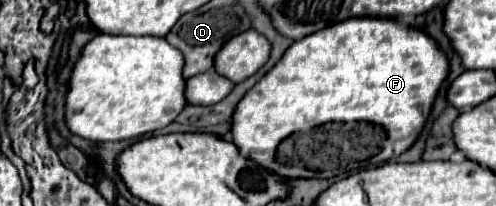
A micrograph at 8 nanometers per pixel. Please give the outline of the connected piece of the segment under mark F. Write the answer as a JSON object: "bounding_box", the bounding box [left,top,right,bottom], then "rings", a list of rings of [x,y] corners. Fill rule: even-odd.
{"bounding_box":[233,16,449,178],"rings":[[[377,16],[349,18],[315,34],[309,34],[299,42],[293,42],[281,62],[267,76],[263,76],[263,80],[253,86],[239,102],[233,114],[233,142],[253,162],[289,178],[287,164],[277,160],[277,146],[281,144],[281,140],[285,140],[293,132],[311,130],[314,126],[327,122],[373,122],[383,126],[389,136],[387,142],[381,144],[381,154],[369,158],[369,164],[381,164],[389,158],[397,158],[415,144],[447,76],[449,60],[445,52],[439,48],[439,42],[421,28],[405,24],[403,42],[403,22]]]}

